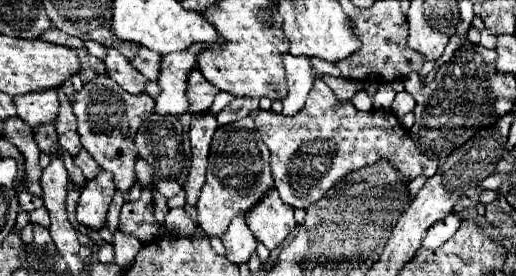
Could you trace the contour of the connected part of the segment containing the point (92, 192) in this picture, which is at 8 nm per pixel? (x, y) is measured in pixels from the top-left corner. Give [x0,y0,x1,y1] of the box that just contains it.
[78,172,116,230]

